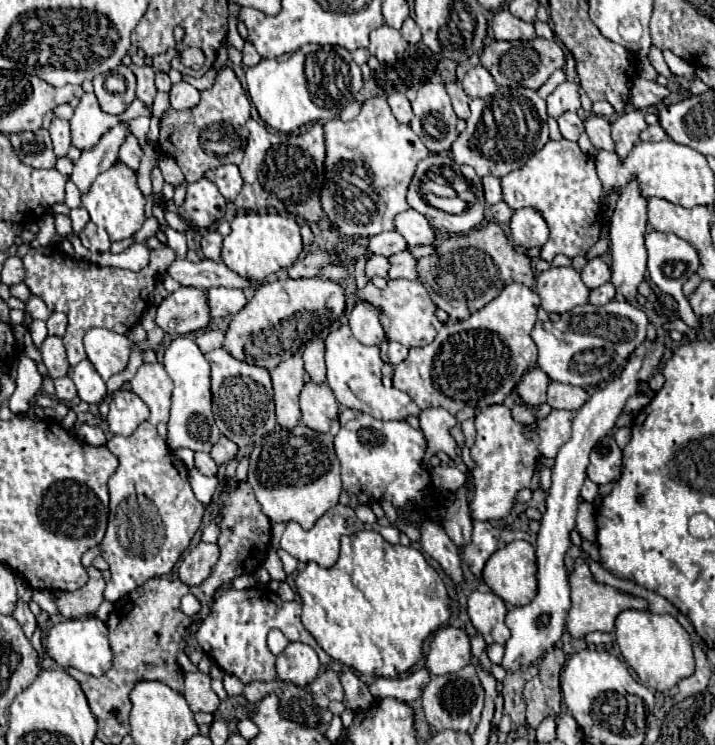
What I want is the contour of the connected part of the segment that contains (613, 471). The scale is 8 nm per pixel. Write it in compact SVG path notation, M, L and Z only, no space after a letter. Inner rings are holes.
M613 434L601 438L591 452L591 464L587 468L587 476L595 484L615 482L621 476L623 468L623 452L617 446Z

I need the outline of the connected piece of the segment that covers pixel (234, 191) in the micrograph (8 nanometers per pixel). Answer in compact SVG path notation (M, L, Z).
M223 164L215 170L215 184L219 188L219 192L227 198L227 200L235 200L235 196L241 192L243 186L243 178L239 174L239 168L235 164Z

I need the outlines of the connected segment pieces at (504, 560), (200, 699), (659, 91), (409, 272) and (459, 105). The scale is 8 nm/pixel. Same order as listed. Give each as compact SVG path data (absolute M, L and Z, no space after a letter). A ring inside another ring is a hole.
M515 540L511 544L501 546L487 560L485 570L483 570L483 580L507 604L511 604L511 606L529 604L529 600L533 600L533 596L537 594L537 556L535 556L535 548L525 540Z
M213 666L211 674L189 672L185 674L185 700L193 712L215 712L219 706L219 698L211 688L211 678L223 678L225 672Z
M635 76L631 80L631 102L633 102L635 108L653 106L653 104L661 102L667 96L669 96L669 88L657 84L657 82L645 80L641 76Z
M405 250L399 252L397 256L391 256L391 270L389 278L407 278L407 280L417 280L417 258Z
M449 82L449 84L447 84L447 92L449 92L449 96L451 96L455 114L457 114L461 120L467 120L467 118L469 118L469 96L463 92L461 84Z

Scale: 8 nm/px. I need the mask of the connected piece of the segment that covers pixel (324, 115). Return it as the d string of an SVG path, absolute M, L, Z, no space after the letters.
M307 44L293 54L285 54L271 60L261 60L257 66L251 66L245 74L247 92L251 90L251 102L255 104L261 120L273 130L283 134L295 133L309 122L323 122L337 118L345 104L355 100L355 94L361 90L361 68L353 62L351 52L341 46L321 48L317 44Z

